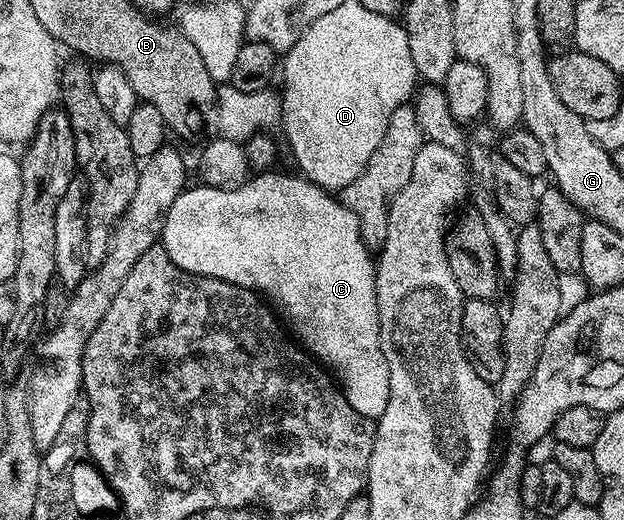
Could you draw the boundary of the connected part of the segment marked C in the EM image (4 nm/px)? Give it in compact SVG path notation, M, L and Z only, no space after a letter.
M269 171L249 176L247 181L243 181L241 185L235 185L233 189L219 189L213 185L205 185L203 183L197 184L197 189L192 189L192 187L185 188L184 192L178 195L178 199L174 199L174 203L170 208L168 208L168 213L164 217L164 227L162 230L162 244L164 246L164 250L170 255L170 259L175 265L182 267L186 271L190 271L191 273L201 273L207 277L229 281L243 289L253 290L259 294L261 298L267 299L271 302L274 306L275 312L283 318L286 325L286 320L288 320L289 326L287 325L287 328L289 330L292 328L293 331L300 336L300 338L298 338L299 344L303 346L303 348L307 350L313 358L319 359L325 366L327 366L330 370L331 376L335 378L340 388L344 390L344 397L350 403L350 407L354 407L354 411L358 411L358 415L366 415L367 417L378 419L382 415L382 411L386 411L386 403L390 403L390 371L388 370L388 364L386 363L386 355L380 346L380 316L378 315L378 295L376 294L376 261L374 260L373 254L370 252L368 246L365 245L362 235L360 234L360 219L354 215L354 211L350 211L345 207L343 200L341 200L339 196L333 195L329 190L323 189L322 187L318 187L313 183L313 181L309 181L307 177L297 175L295 172L292 172L293 174L280 172L281 171Z

